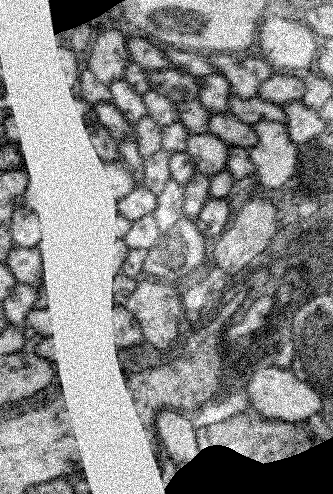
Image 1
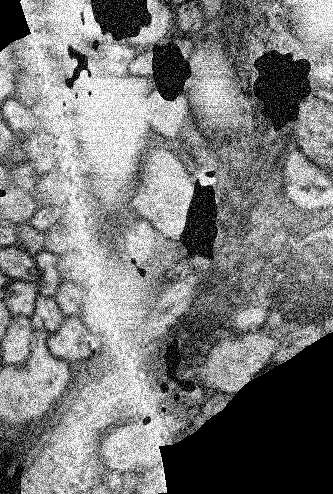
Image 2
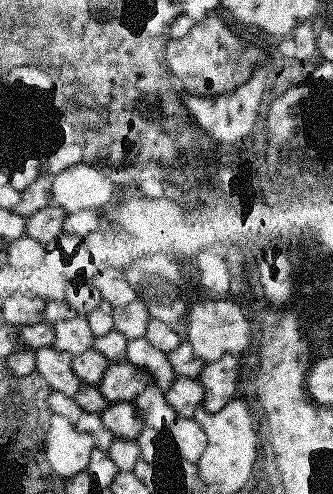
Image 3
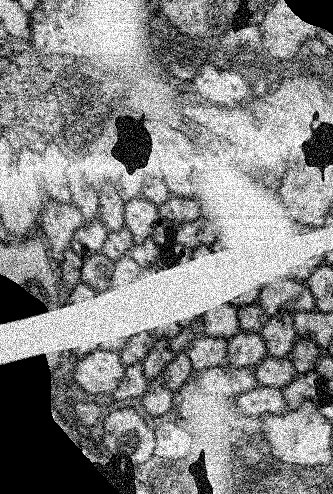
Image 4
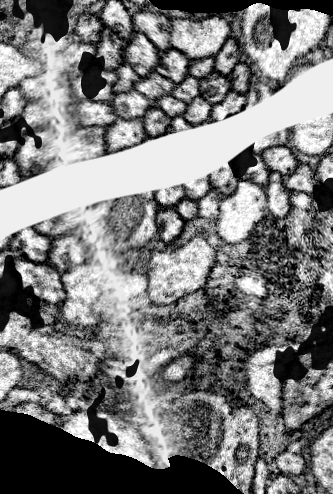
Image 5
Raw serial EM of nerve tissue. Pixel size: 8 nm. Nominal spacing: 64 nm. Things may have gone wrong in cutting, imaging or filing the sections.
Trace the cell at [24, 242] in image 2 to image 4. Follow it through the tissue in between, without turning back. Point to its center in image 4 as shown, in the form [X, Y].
[253, 319]

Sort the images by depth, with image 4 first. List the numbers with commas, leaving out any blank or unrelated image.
4, 1, 5, 3, 2

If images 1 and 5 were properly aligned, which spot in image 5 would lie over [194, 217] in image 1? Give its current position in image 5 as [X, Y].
[158, 213]

